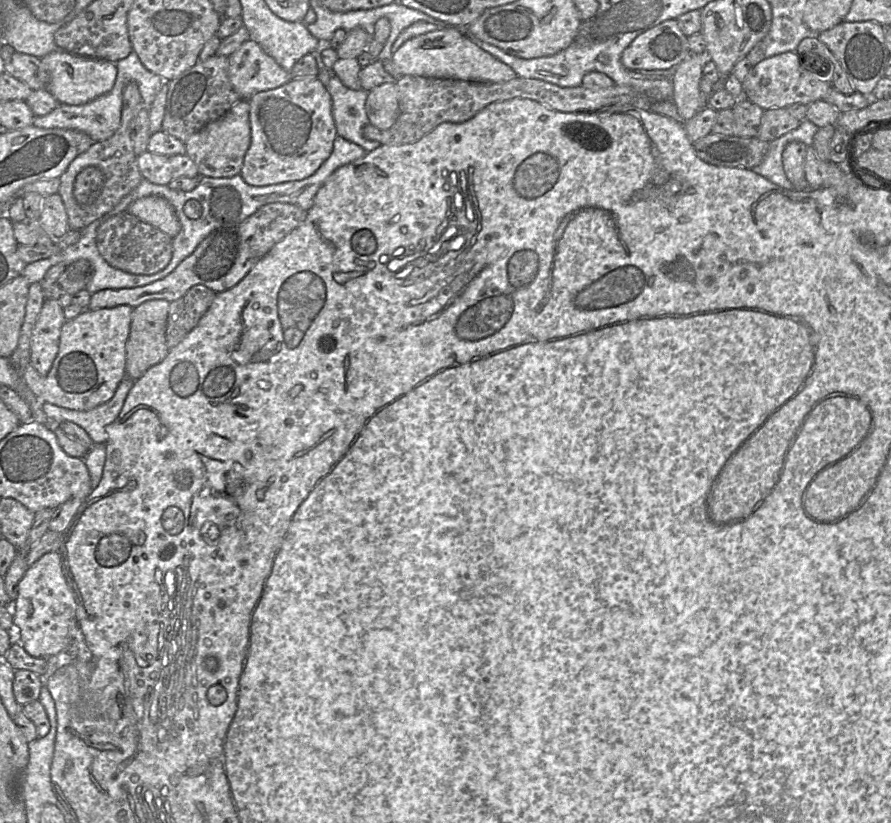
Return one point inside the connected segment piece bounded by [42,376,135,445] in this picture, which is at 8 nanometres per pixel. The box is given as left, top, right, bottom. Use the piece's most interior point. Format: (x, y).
(94, 421)

